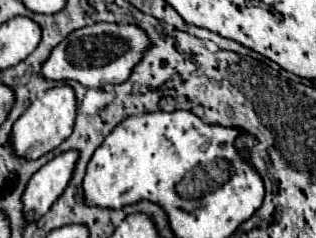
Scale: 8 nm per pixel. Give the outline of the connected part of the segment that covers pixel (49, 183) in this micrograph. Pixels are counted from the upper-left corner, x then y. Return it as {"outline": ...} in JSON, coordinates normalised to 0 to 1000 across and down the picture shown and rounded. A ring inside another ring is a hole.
{"outline":[[[215,630],[158,681],[146,681],[82,773],[82,798],[70,815],[70,866],[76,866],[76,916],[82,933],[108,933],[127,908],[139,908],[158,866],[177,849],[177,832],[209,798],[234,689],[247,672],[241,630]]]}

